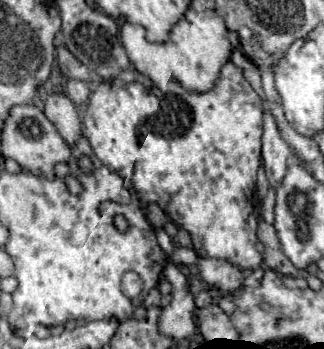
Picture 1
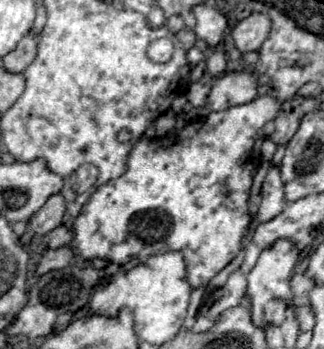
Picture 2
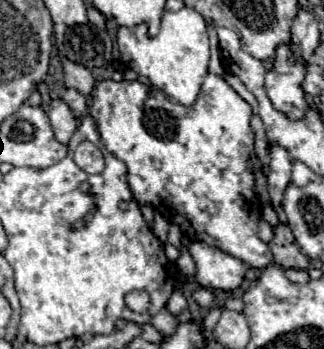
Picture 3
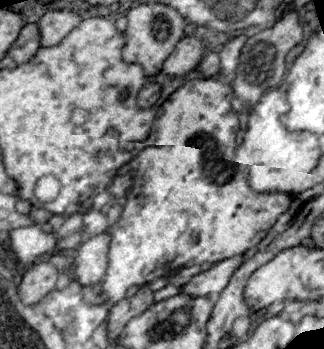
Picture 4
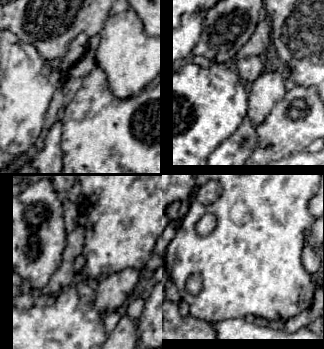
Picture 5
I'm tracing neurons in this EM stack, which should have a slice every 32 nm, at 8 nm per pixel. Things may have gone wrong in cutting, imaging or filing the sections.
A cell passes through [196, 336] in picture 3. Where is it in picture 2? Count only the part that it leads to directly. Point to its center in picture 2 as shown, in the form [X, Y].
[211, 23]

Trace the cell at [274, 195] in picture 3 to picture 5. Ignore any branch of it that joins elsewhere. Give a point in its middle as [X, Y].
[47, 163]

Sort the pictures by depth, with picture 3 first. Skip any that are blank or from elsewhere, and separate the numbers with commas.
3, 2, 4, 1, 5

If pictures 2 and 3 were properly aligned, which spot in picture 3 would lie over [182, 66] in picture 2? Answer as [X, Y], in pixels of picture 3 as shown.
[165, 290]

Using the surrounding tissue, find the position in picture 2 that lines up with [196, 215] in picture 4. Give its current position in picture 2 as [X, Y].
[202, 196]

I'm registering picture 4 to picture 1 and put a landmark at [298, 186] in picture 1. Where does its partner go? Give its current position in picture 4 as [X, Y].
[196, 313]

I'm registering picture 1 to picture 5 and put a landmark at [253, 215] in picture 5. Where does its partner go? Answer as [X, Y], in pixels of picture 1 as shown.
[65, 238]

